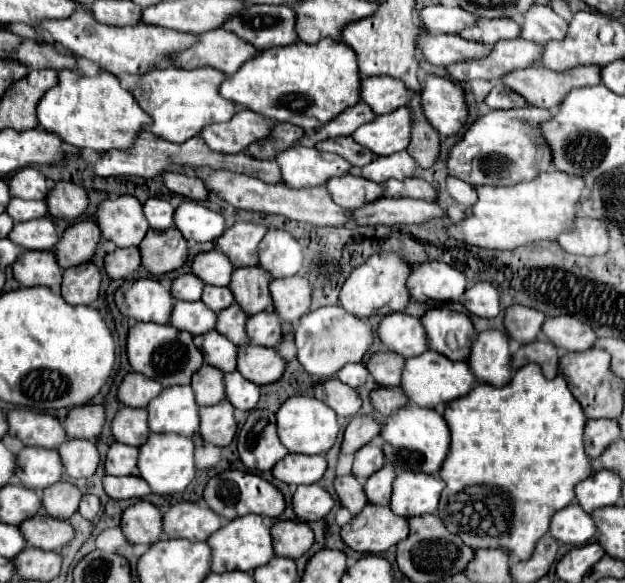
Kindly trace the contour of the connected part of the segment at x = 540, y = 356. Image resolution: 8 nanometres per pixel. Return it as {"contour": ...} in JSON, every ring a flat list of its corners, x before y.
{"contour":[[533,341,529,345,523,345,517,353,513,353,513,371,517,371,519,367,523,367,525,363,537,363,543,367,543,373,553,379,557,377,557,369,559,369,559,351,557,347,553,347,553,343,549,341]]}

